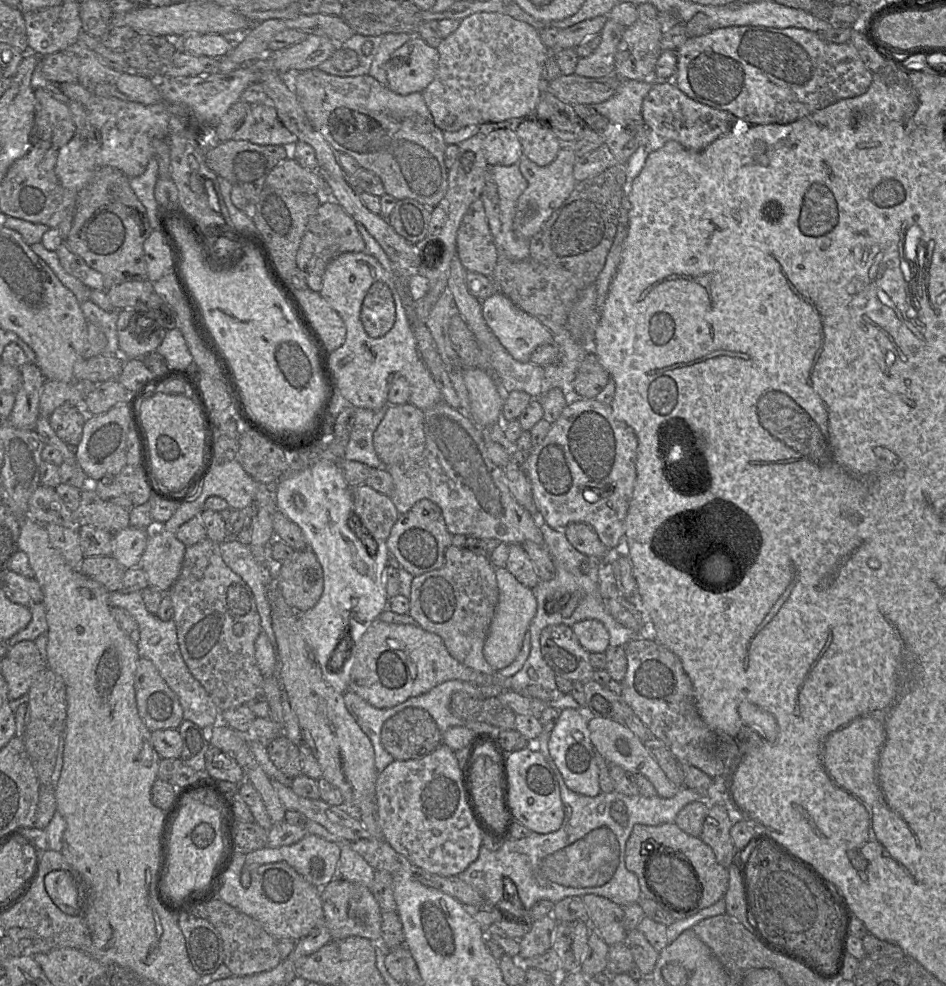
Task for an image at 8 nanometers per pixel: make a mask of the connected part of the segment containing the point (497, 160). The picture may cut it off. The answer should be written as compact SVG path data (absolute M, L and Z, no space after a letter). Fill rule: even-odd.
M509 128L491 131L483 140L483 151L489 166L517 164L523 155L516 132Z

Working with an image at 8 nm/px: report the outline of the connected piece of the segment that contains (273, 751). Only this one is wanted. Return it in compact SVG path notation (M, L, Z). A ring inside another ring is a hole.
M280 734L266 744L271 762L289 779L302 774L298 745Z

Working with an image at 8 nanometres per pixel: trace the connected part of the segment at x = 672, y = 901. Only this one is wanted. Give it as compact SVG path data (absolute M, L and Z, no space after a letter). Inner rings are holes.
M675 823L657 826L634 825L626 841L625 866L628 871L637 876L641 896L659 903L676 921L691 917L712 906L724 898L728 889L728 869L718 863L711 847L700 837L694 837L682 831Z

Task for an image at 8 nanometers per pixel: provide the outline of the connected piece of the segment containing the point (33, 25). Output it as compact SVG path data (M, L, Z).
M80 3L59 5L23 13L29 51L45 57L62 52L78 41L82 33Z

